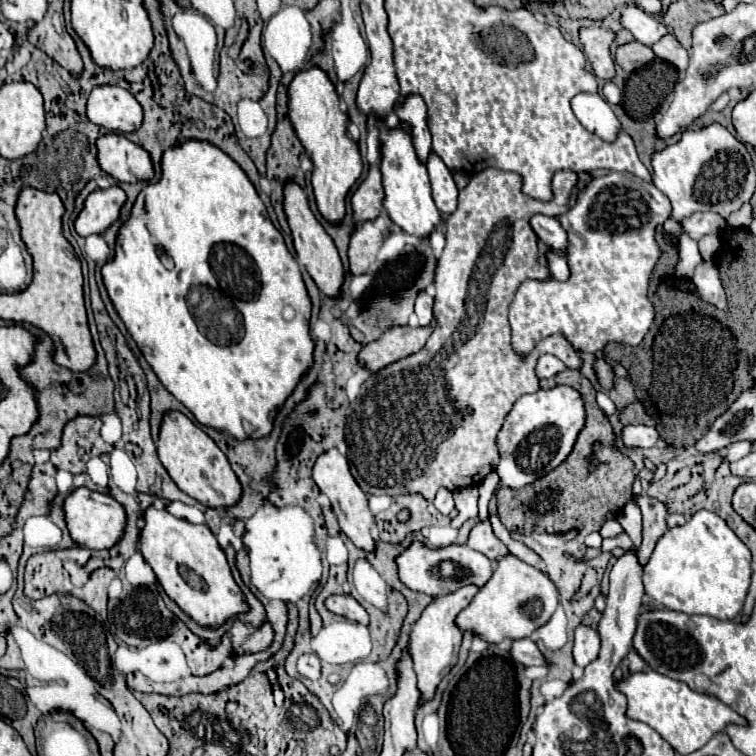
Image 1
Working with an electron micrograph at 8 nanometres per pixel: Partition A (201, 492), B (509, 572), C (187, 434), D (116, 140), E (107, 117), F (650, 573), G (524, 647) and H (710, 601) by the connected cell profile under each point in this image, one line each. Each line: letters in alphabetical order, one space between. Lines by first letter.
A C
B
D
E
F H
G

